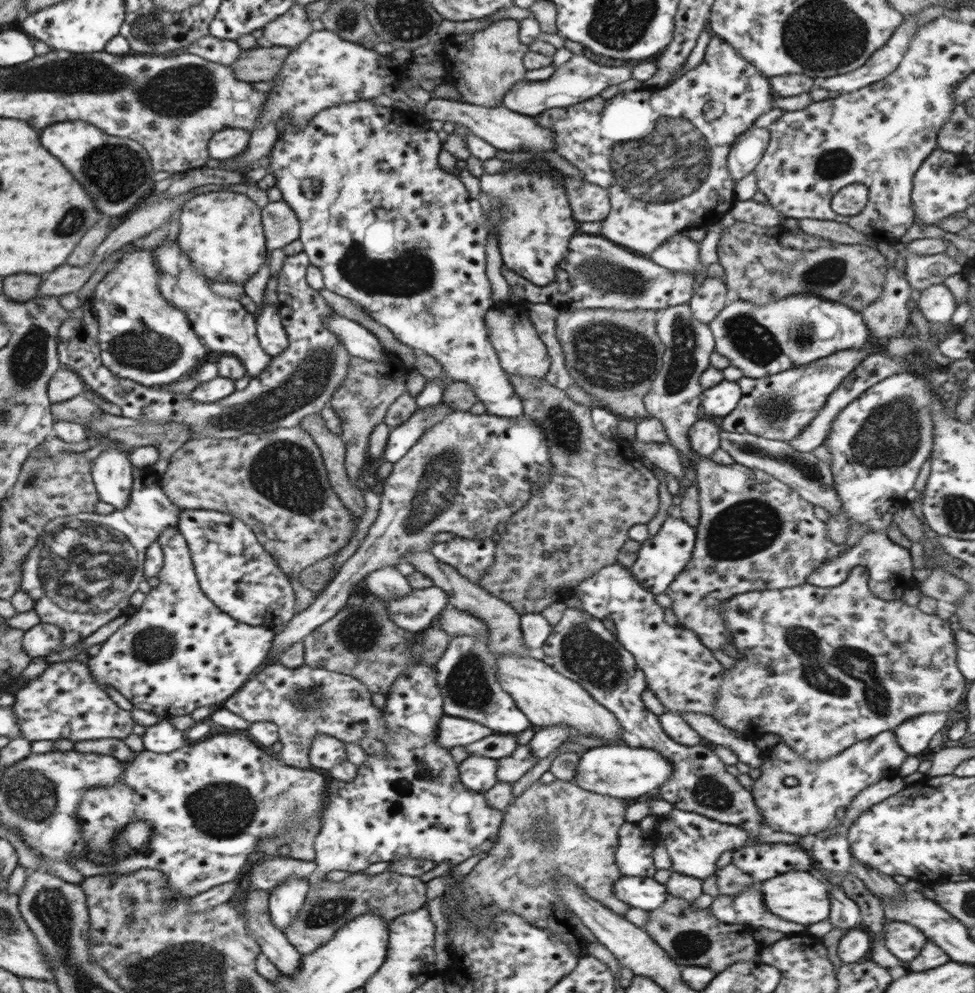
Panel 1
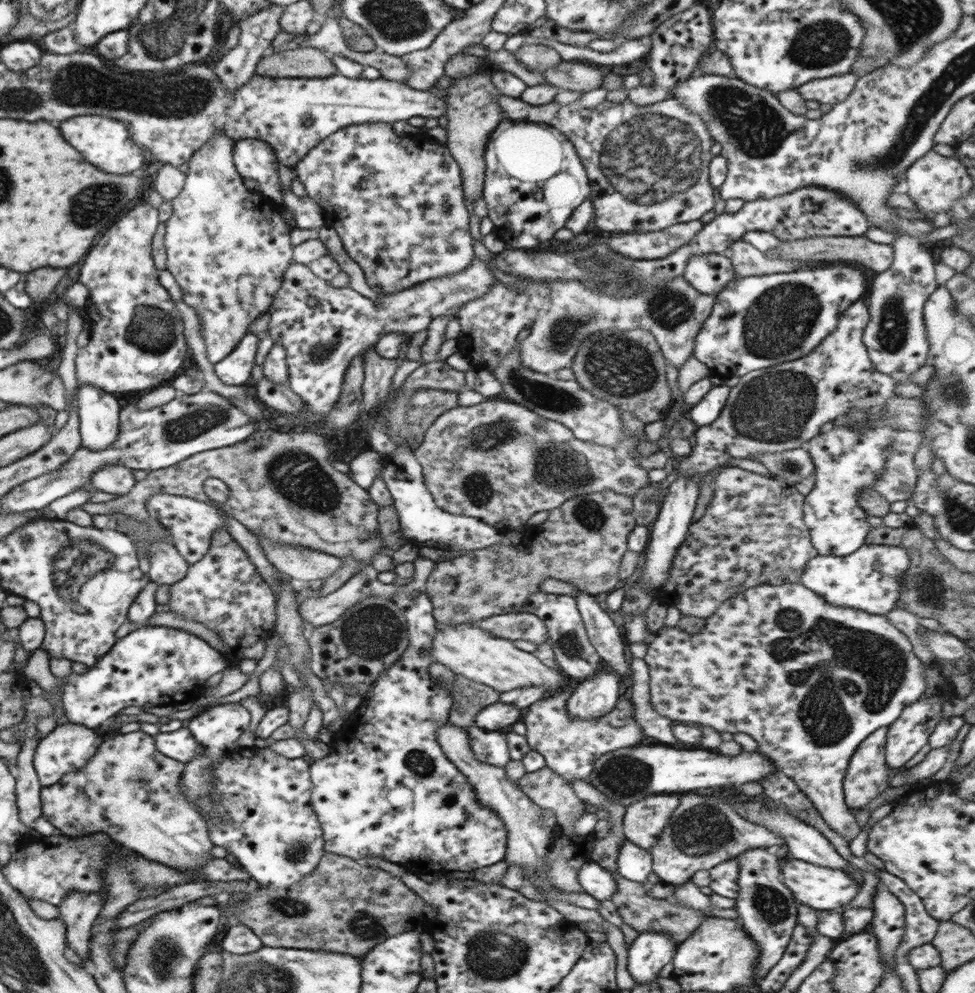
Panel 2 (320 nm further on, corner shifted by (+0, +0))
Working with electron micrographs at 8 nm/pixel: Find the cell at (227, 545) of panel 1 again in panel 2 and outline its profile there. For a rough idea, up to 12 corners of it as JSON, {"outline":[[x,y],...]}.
{"outline":[[206,478],[210,500],[173,494],[146,501],[150,518],[169,530],[189,565],[209,551],[216,529],[226,529],[217,507],[230,492]]}

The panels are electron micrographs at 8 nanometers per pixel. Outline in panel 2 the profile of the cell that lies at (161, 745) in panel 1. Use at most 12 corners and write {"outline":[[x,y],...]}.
{"outline":[[189,728],[154,736],[156,748],[187,764],[204,747]]}

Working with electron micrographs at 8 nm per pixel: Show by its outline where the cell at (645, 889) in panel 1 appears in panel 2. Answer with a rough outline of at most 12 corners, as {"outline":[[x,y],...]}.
{"outline":[[593,861],[580,868],[583,892],[598,901],[617,891],[614,877]]}

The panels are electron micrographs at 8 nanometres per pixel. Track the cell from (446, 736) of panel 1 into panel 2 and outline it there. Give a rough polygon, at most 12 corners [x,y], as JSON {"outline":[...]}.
{"outline":[[496,701],[476,714],[473,726],[505,731],[519,722],[517,706]]}

